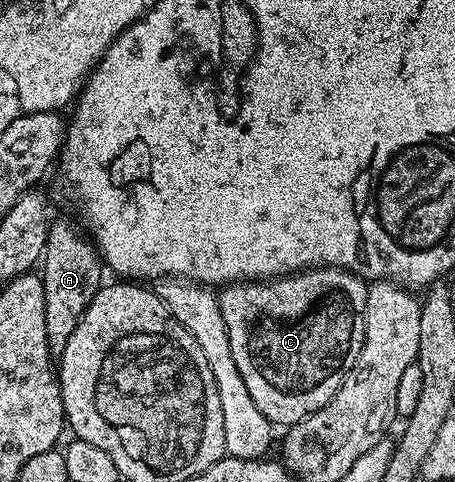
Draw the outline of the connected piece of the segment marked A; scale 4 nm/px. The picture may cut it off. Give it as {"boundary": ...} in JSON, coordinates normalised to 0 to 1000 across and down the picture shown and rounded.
{"boundary":[[[149,452],[116,454],[108,463],[103,506],[88,548],[103,712],[116,737],[127,739],[141,726],[180,647],[218,602],[224,585],[220,560],[224,537],[218,521],[187,479],[182,485],[174,469]]]}

